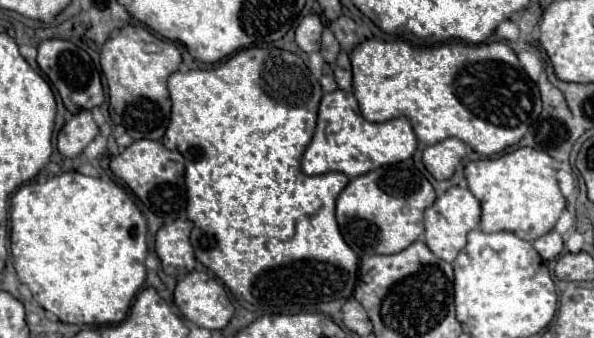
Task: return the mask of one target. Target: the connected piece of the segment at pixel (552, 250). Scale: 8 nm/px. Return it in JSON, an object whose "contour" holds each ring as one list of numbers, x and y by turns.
{"contour":[[550,230,548,234,534,240,532,246,536,248,536,252,540,252,540,256,544,260,554,260,556,256,560,256,560,252,564,248,564,242,562,242,562,236,556,230]]}

